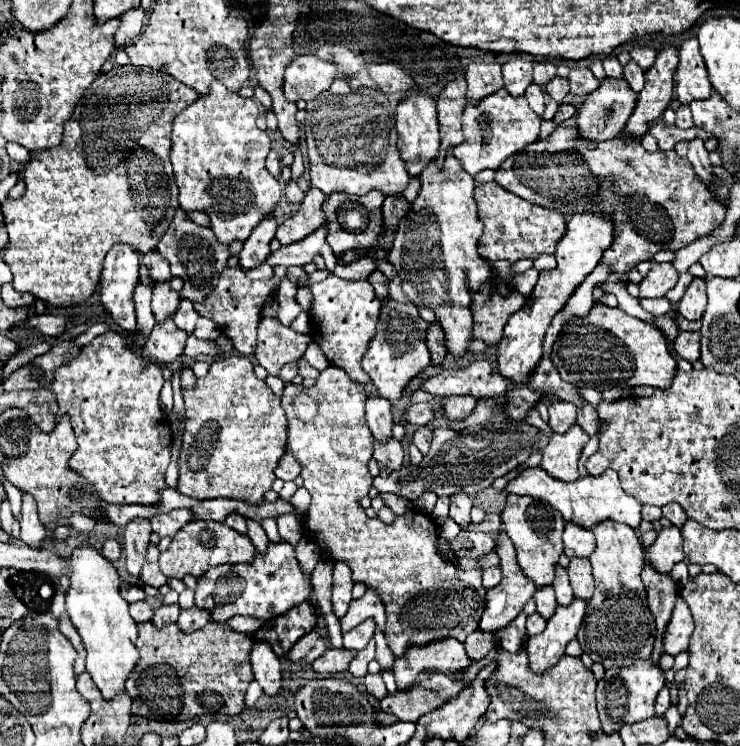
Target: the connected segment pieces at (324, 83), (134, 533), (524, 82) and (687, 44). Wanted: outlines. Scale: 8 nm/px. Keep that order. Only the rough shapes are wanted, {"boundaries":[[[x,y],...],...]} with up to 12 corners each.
{"boundaries":[[[297,56],[285,70],[291,102],[329,90],[339,66]],[[141,518],[125,526],[123,554],[131,576],[141,572],[151,532]],[[523,56],[503,64],[511,96],[523,96],[533,82],[533,64]],[[697,38],[683,40],[675,94],[685,106],[707,100],[713,86]]]}

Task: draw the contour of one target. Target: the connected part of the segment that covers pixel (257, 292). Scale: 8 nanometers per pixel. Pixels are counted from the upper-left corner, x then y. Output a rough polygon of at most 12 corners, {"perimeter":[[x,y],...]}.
{"perimeter":[[225,268],[205,302],[239,354],[255,354],[261,308],[281,278]]}

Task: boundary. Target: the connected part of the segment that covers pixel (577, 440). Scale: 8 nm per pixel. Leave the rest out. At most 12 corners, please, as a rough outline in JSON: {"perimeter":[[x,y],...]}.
{"perimeter":[[579,426],[553,434],[541,468],[557,480],[579,478],[577,460],[589,436]]}

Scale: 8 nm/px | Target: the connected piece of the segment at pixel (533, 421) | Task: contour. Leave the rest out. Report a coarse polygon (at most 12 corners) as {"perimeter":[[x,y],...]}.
{"perimeter":[[531,410],[527,416],[527,424],[539,428],[547,436],[553,430],[547,422],[541,420],[537,410]]}

